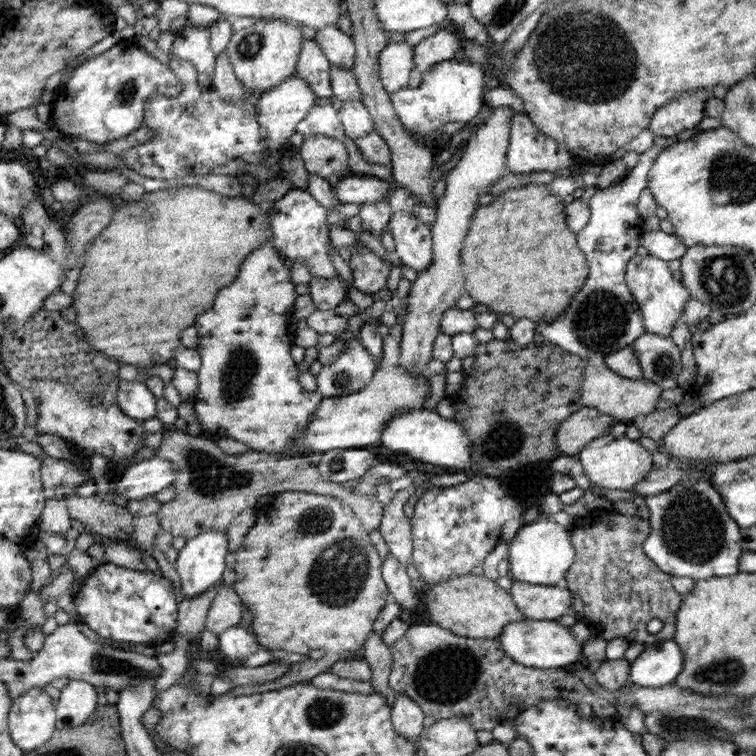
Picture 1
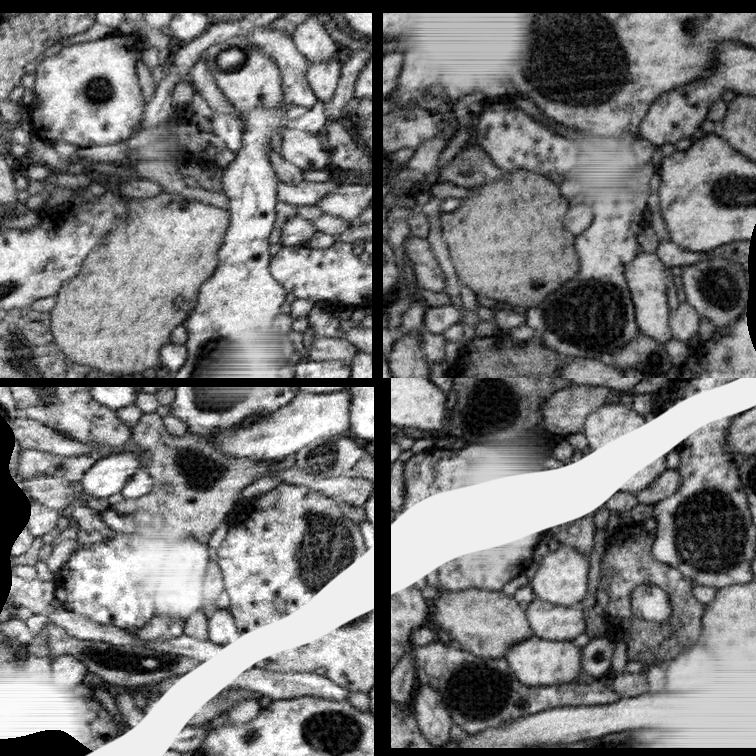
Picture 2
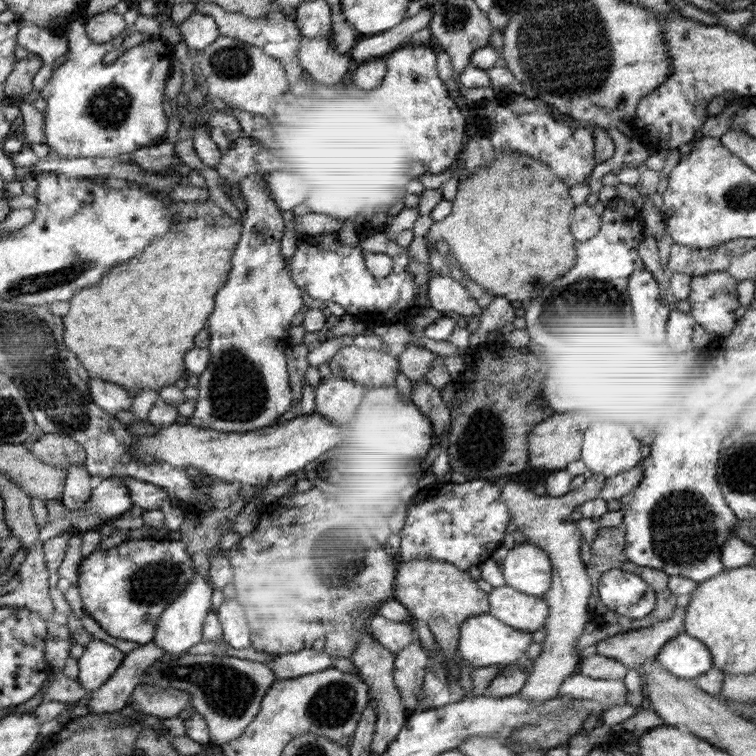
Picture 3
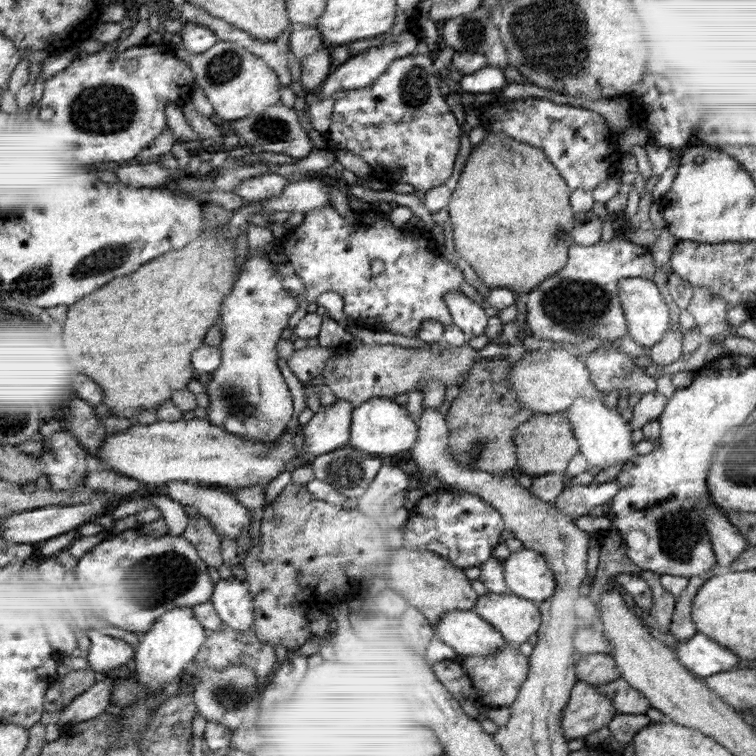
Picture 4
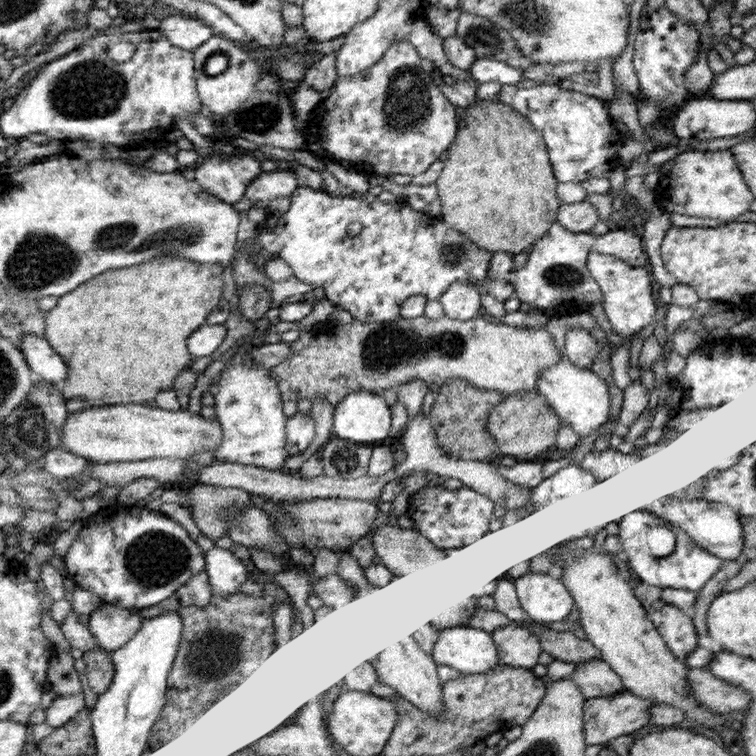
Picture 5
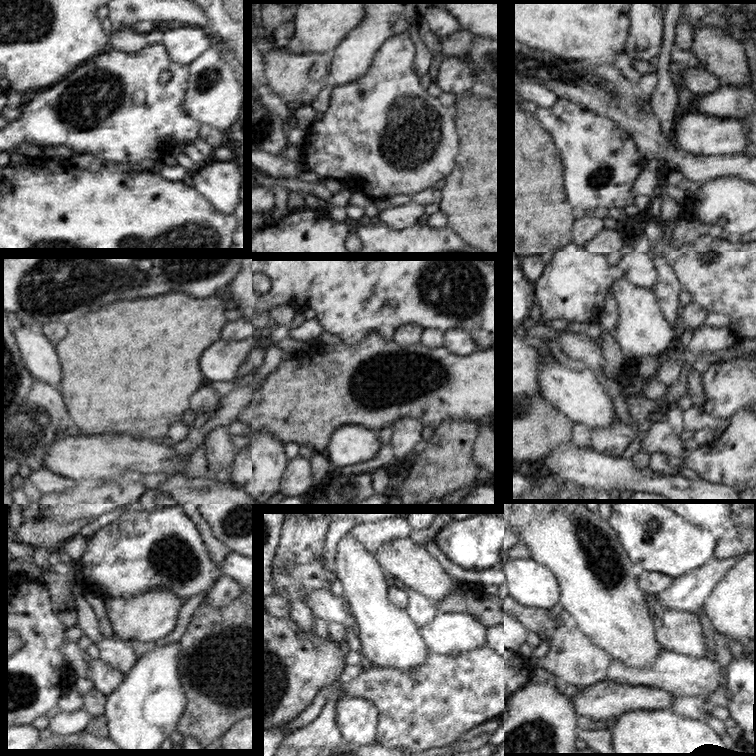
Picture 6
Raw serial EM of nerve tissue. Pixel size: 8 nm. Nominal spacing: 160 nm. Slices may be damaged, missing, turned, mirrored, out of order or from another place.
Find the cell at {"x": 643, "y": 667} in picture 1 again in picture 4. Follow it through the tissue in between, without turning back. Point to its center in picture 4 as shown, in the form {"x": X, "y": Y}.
{"x": 700, "y": 656}

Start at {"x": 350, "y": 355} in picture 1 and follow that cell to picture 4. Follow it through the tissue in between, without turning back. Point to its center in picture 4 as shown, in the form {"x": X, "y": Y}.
{"x": 330, "y": 429}

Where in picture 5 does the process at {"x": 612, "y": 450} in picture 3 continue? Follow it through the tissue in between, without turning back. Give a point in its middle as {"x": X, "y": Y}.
{"x": 578, "y": 396}

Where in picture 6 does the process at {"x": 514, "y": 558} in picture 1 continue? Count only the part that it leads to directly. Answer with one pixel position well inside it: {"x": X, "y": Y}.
{"x": 530, "y": 584}

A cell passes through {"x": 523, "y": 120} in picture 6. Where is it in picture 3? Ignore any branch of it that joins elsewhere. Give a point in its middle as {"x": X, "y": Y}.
{"x": 510, "y": 229}

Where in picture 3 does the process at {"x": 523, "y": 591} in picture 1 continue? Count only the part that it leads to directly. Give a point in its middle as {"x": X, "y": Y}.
{"x": 510, "y": 605}

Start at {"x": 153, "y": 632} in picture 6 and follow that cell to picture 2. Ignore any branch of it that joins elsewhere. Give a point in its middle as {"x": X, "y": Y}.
{"x": 67, "y": 671}

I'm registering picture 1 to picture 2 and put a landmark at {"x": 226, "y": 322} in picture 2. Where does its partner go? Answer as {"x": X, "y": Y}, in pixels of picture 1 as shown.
{"x": 243, "y": 326}

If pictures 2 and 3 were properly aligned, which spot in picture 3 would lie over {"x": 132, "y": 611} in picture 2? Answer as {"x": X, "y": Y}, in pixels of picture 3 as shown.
{"x": 147, "y": 622}

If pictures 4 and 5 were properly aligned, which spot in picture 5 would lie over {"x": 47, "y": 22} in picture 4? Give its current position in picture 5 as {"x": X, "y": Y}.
{"x": 35, "y": 2}

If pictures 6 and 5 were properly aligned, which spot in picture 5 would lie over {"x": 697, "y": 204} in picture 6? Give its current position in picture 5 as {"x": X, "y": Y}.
{"x": 679, "y": 186}

